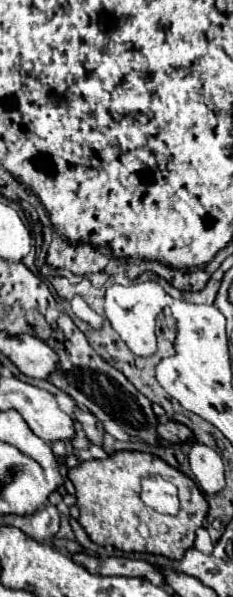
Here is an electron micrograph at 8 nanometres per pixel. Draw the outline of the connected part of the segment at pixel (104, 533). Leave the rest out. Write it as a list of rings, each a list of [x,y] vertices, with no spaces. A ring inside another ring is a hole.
[[[118,451],[106,459],[84,461],[78,469],[68,471],[70,481],[76,487],[78,507],[80,507],[80,525],[88,537],[98,545],[112,545],[120,551],[130,553],[152,553],[164,555],[168,559],[182,559],[182,555],[194,545],[196,529],[204,523],[208,515],[208,501],[200,487],[170,467],[156,455],[138,453],[138,451]],[[144,477],[164,477],[178,487],[180,509],[176,515],[164,515],[148,507],[140,499],[140,481]]]

